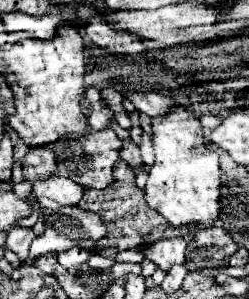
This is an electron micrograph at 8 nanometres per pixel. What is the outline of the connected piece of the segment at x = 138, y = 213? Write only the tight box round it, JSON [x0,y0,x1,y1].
[77,162,197,250]

